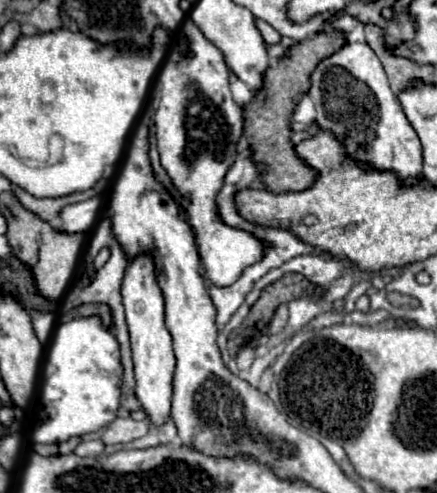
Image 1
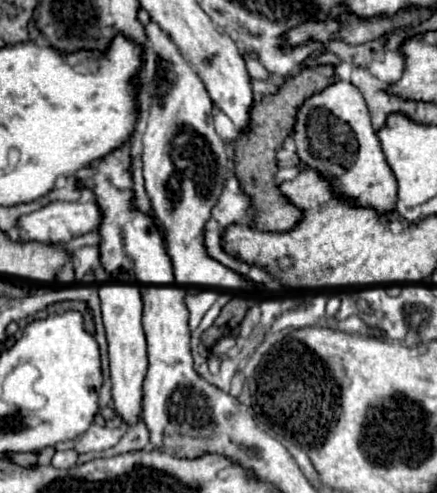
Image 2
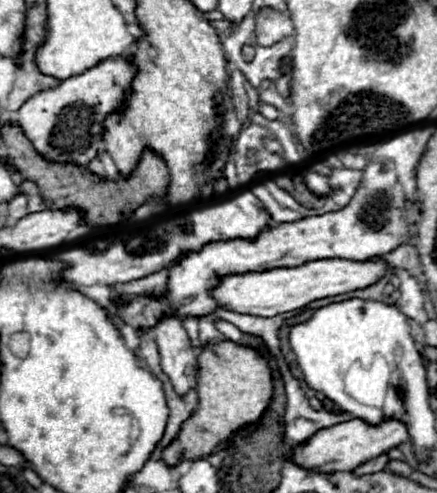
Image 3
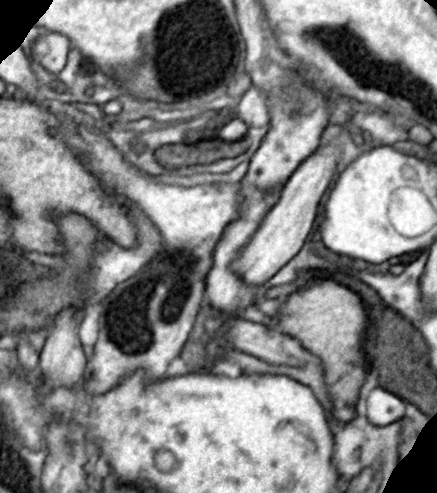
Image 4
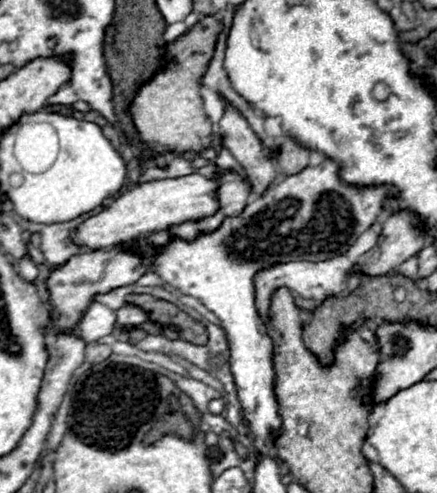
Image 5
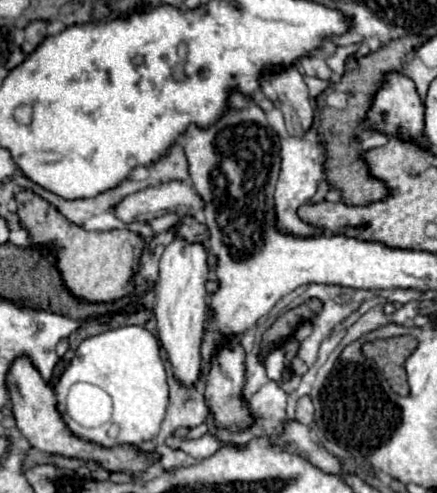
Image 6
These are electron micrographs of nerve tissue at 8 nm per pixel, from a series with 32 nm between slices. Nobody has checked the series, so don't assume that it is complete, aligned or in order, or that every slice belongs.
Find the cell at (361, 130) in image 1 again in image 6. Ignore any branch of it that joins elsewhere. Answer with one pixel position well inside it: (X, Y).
(397, 110)

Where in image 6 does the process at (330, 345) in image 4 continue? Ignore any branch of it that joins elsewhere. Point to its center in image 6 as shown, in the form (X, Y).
(98, 267)

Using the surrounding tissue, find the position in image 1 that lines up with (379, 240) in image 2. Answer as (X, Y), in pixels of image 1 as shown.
(405, 199)

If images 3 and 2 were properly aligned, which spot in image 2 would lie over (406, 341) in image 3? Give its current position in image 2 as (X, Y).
(58, 432)

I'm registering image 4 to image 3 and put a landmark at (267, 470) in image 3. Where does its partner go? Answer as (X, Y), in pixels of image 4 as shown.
(414, 347)

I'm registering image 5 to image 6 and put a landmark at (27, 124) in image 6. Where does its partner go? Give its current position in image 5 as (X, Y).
(286, 7)

